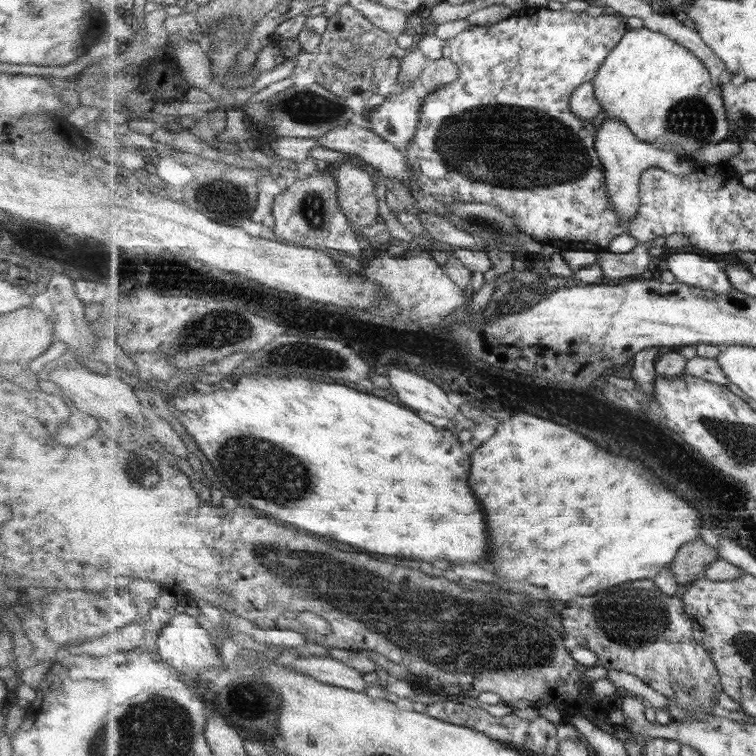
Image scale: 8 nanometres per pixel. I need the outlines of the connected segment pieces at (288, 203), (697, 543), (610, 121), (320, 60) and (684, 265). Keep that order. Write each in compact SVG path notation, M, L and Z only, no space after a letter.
M323 165L320 166L317 175L307 175L289 182L288 187L276 196L273 204L273 229L276 240L301 247L319 245L319 247L342 251L359 259L363 253L361 245L364 244L355 234L355 231L351 229L350 219L341 210L339 190L337 180Z
M699 537L697 540L683 544L670 566L681 587L689 584L691 580L701 578L706 566L719 559L721 558L718 549L711 548L703 538Z
M606 118L596 134L596 151L600 156L605 169L605 181L607 181L607 193L611 199L611 205L615 207L617 215L623 221L631 221L637 217L641 207L640 179L648 168L663 168L675 176L687 176L694 173L698 163L692 158L684 158L674 152L661 150L648 142L637 138L631 129L620 118Z
M347 3L329 19L327 30L322 34L317 47L316 59L309 64L310 70L316 76L315 82L339 97L360 94L366 101L367 98L379 94L379 88L387 78L399 78L402 60L411 50L401 48L395 38L395 34L373 24L362 12Z
M691 252L670 254L667 260L668 270L684 283L714 290L718 295L729 295L733 288L727 271L715 260L703 258Z

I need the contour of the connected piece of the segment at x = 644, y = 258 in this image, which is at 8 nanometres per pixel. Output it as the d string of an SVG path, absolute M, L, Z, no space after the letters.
M637 244L631 252L615 254L615 252L597 252L597 262L603 269L604 276L610 279L623 278L633 280L649 268L650 256L643 244Z

